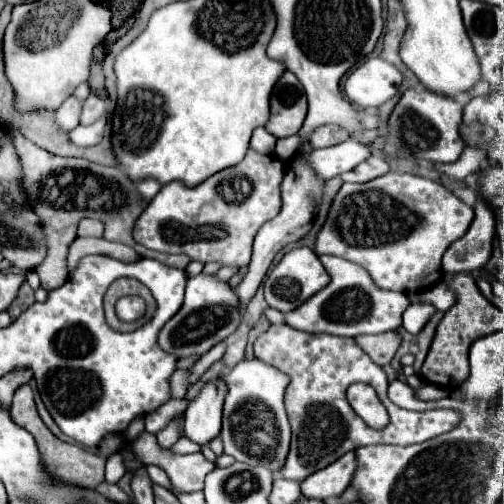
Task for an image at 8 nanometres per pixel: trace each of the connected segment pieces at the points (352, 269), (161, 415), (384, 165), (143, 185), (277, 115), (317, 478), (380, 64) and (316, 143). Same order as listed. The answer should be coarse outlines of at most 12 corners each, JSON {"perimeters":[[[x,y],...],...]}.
{"perimeters":[[[321,255],[331,283],[285,313],[289,327],[341,337],[401,327],[405,293],[357,263]],[[171,399],[145,415],[145,429],[159,433],[189,400]],[[371,155],[341,173],[349,183],[367,183],[389,171],[383,157]],[[153,179],[137,183],[137,193],[151,201],[161,185]],[[285,71],[271,91],[265,129],[297,133],[307,99],[297,77]],[[355,455],[301,481],[305,499],[339,497],[347,489]],[[371,57],[345,79],[351,105],[379,107],[403,75]],[[339,125],[317,127],[311,147],[331,147],[349,139]]]}

